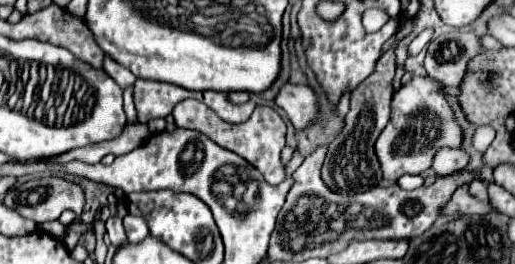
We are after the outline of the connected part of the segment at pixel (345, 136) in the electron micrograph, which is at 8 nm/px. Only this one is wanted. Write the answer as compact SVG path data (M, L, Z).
M394 47L382 53L382 57L376 63L374 73L358 85L358 89L352 91L350 97L350 111L346 115L346 127L344 131L330 143L330 149L326 153L326 161L322 165L322 179L328 189L342 195L354 195L368 191L382 181L380 163L374 153L374 143L380 135L380 131L386 127L390 117L390 99L394 95L392 91L392 77L396 73L396 55Z

